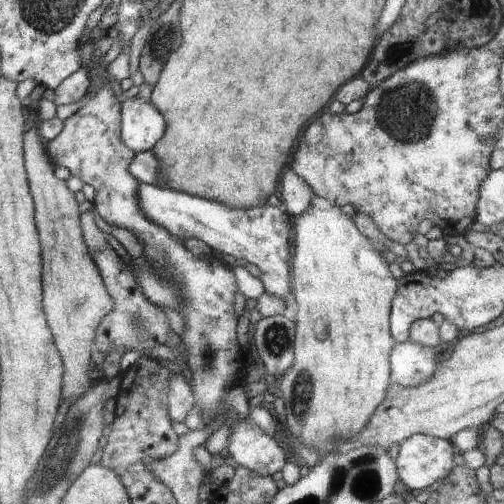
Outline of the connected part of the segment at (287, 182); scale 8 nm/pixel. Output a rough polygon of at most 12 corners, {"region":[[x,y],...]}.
{"region":[[292,170],[282,176],[287,212],[308,214],[314,190]]}

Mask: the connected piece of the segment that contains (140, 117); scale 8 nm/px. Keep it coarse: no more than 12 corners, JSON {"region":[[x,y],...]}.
{"region":[[139,97],[122,100],[122,142],[152,151],[166,131],[162,114]]}

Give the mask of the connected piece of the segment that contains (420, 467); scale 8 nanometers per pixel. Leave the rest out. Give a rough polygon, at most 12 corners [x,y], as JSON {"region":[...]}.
{"region":[[416,434],[394,462],[407,491],[429,490],[455,468],[449,440]]}

